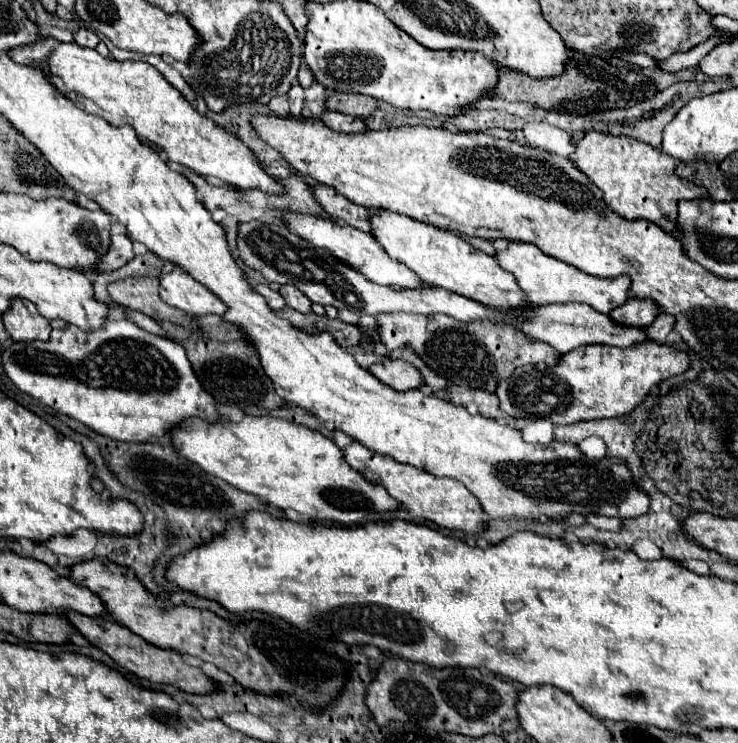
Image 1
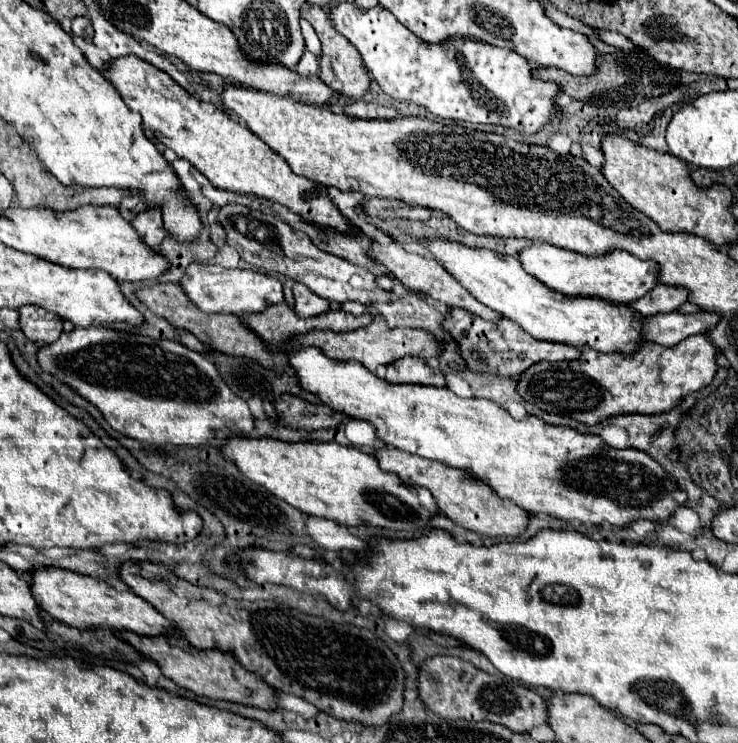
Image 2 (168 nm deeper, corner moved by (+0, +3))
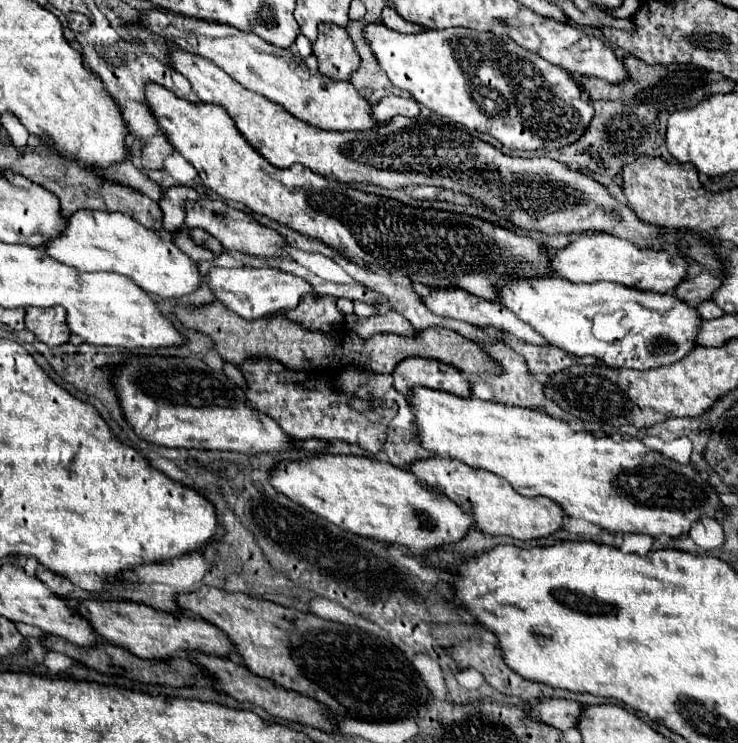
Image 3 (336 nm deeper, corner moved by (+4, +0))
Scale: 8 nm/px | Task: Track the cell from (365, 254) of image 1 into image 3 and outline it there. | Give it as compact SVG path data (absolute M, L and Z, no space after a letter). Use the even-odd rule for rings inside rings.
M437 289L437 291L431 291L429 297L423 297L423 301L435 315L459 319L459 321L465 321L465 323L471 323L471 325L483 327L483 329L505 331L505 333L511 333L533 345L549 345L549 341L545 341L545 337L535 333L535 329L531 329L531 325L525 325L525 321L521 321L517 315L513 315L513 311L505 309L505 305L501 305L497 301L487 301L481 297L475 297L471 293L463 293L463 289Z

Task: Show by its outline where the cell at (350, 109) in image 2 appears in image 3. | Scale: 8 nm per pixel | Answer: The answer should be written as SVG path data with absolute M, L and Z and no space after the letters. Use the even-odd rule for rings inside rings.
M389 95L385 97L381 103L373 105L373 115L377 121L391 121L393 117L397 115L403 115L403 117L419 117L421 109L419 109L419 103L411 97L395 97L395 95Z

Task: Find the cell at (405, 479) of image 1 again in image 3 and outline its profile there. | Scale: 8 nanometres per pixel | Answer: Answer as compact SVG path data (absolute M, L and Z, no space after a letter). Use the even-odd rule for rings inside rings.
M431 457L423 461L415 461L409 465L409 471L429 487L437 489L439 493L445 493L447 497L453 497L457 505L461 505L463 511L473 511L477 517L477 529L491 533L491 535L509 535L513 539L531 541L541 539L557 533L563 529L567 515L553 505L553 501L545 501L545 497L521 497L505 479L481 471L481 469L469 469L463 461L453 461L445 457Z

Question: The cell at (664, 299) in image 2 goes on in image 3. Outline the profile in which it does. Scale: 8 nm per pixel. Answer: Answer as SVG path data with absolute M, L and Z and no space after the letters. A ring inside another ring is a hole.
M703 271L697 277L691 277L687 281L683 281L679 287L673 289L673 293L677 297L681 297L683 301L687 301L689 305L701 305L703 301L709 301L713 295L713 289L717 289L717 275L713 275L711 271Z

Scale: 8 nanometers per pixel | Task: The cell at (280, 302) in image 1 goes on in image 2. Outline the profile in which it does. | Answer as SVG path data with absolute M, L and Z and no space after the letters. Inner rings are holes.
M189 264L183 278L179 280L185 296L203 312L223 312L223 314L241 314L241 312L261 312L269 304L283 302L283 284L267 274L255 270L229 270L223 266L203 266Z

